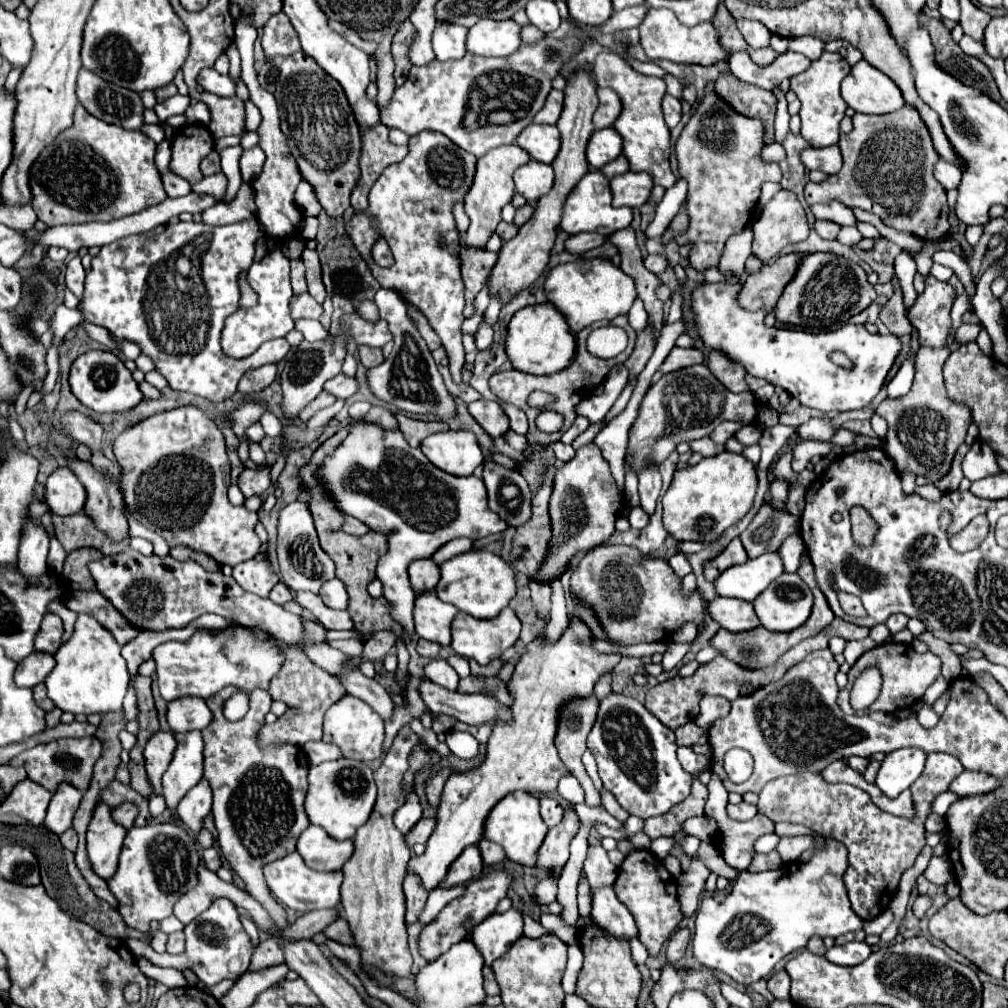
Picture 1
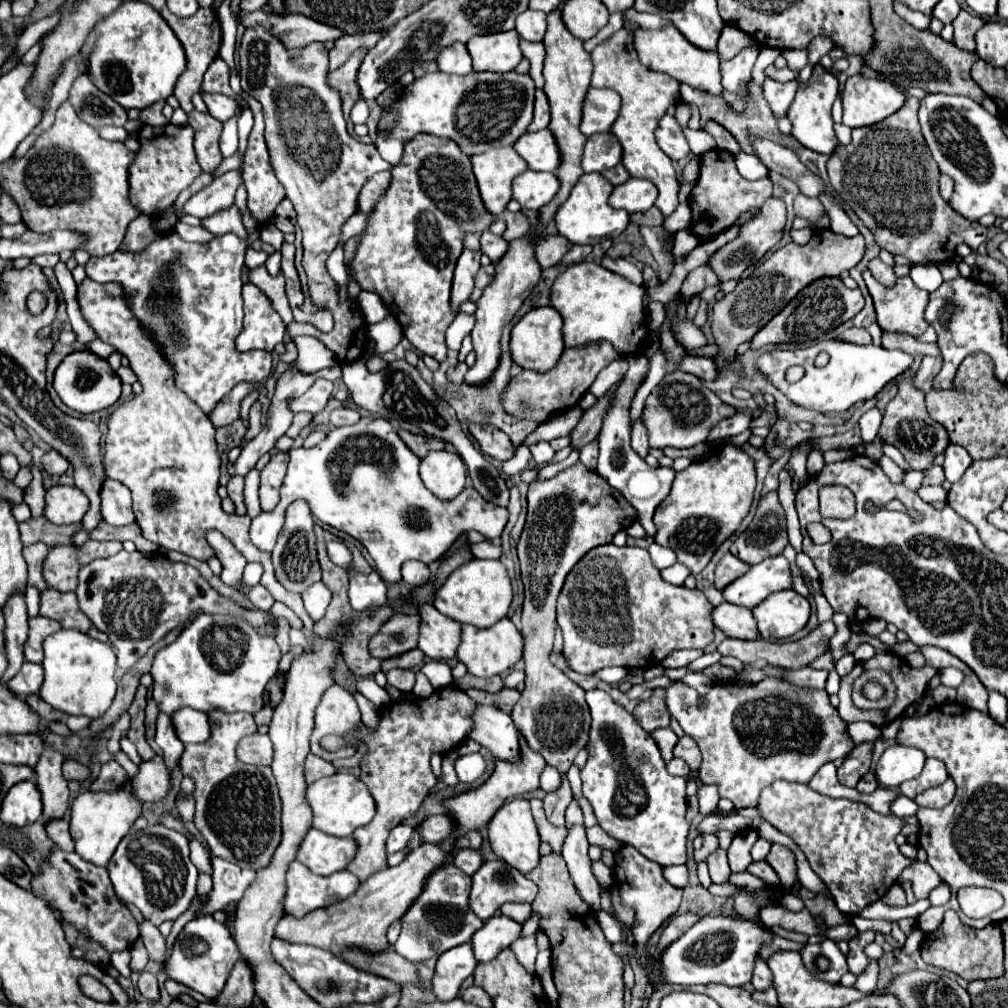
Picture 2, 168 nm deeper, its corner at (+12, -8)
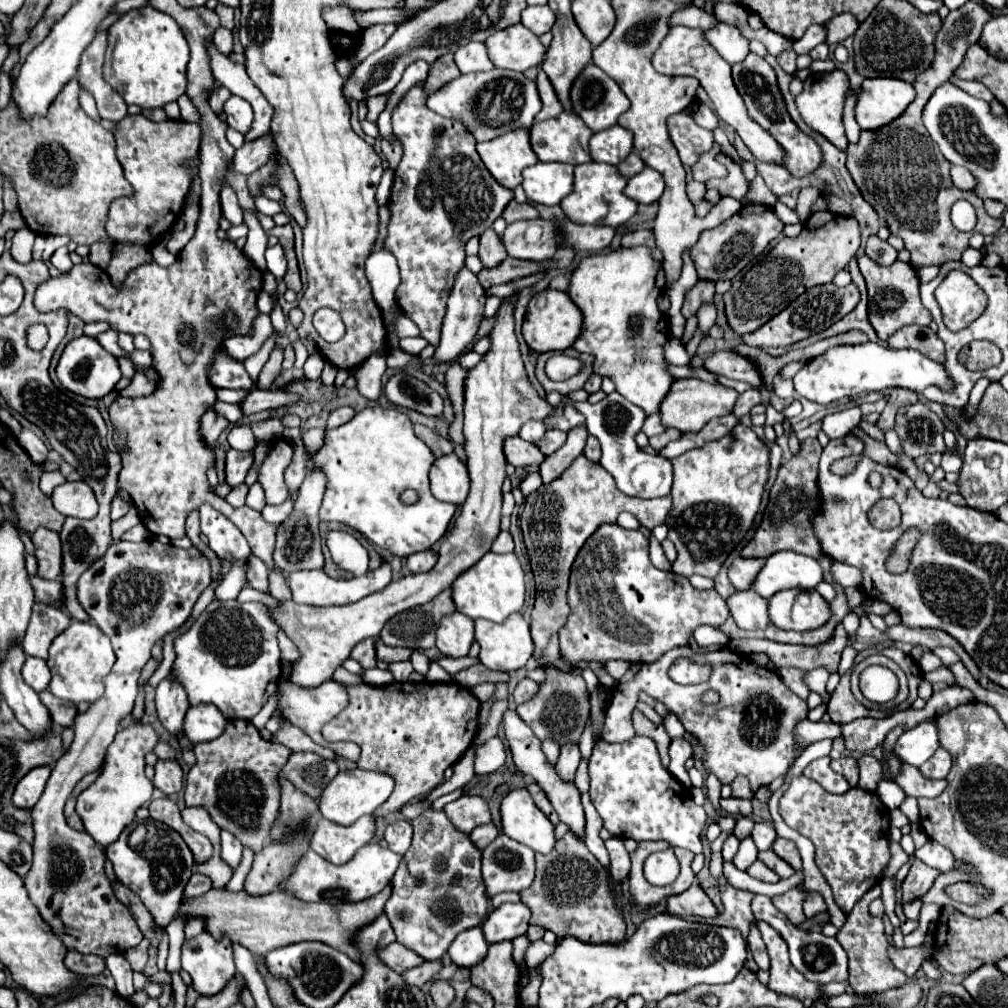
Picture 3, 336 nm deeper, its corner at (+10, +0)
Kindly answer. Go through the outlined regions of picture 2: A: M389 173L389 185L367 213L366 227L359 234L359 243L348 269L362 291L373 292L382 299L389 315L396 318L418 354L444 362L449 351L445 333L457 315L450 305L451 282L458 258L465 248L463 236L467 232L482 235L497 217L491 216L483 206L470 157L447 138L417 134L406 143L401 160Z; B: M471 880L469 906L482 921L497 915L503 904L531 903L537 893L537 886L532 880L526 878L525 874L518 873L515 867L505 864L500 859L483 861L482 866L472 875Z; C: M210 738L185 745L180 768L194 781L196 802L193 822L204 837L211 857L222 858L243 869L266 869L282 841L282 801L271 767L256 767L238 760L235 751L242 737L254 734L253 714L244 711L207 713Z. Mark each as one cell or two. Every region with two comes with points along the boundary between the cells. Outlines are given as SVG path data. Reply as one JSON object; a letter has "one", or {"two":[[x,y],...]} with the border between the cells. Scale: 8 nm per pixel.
{"A":"one","B":"one","C":"one"}

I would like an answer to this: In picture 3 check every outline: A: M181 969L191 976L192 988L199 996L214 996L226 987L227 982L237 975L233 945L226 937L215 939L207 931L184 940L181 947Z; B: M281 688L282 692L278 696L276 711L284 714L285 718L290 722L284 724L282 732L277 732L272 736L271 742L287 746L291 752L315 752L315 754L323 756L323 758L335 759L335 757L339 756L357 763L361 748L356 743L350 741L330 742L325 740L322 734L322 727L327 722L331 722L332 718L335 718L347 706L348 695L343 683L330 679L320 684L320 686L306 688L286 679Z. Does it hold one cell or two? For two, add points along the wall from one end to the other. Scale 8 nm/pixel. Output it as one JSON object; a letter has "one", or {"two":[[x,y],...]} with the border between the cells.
{"A":"one","B":{"two":[[289,722],[305,731],[320,745],[328,747],[335,756]]}}

